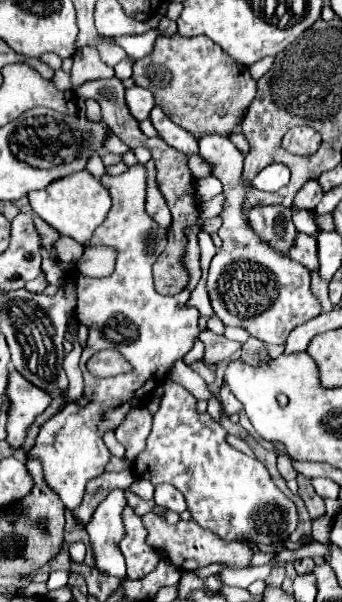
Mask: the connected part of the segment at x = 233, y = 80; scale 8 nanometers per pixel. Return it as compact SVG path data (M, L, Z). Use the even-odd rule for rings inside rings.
M160 35L154 49L146 57L134 61L134 83L150 89L156 97L156 105L196 139L210 133L232 135L256 97L256 81L250 77L248 67L236 63L206 35Z

